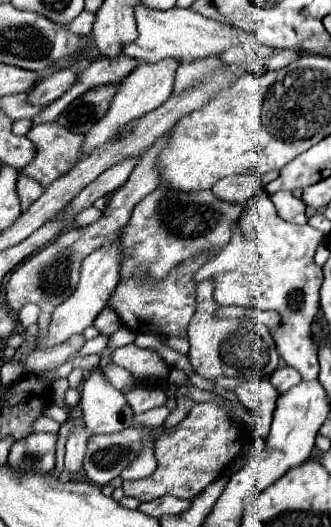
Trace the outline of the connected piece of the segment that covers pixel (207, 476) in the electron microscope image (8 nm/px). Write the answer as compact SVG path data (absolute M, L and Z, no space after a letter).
M210 401L194 403L194 407L182 423L158 437L154 451L158 461L156 471L150 477L138 481L124 481L124 495L136 497L140 501L152 501L164 495L174 495L180 499L198 497L212 481L224 475L232 459L240 455L242 445L238 443L238 437L240 429L232 423L224 405Z

